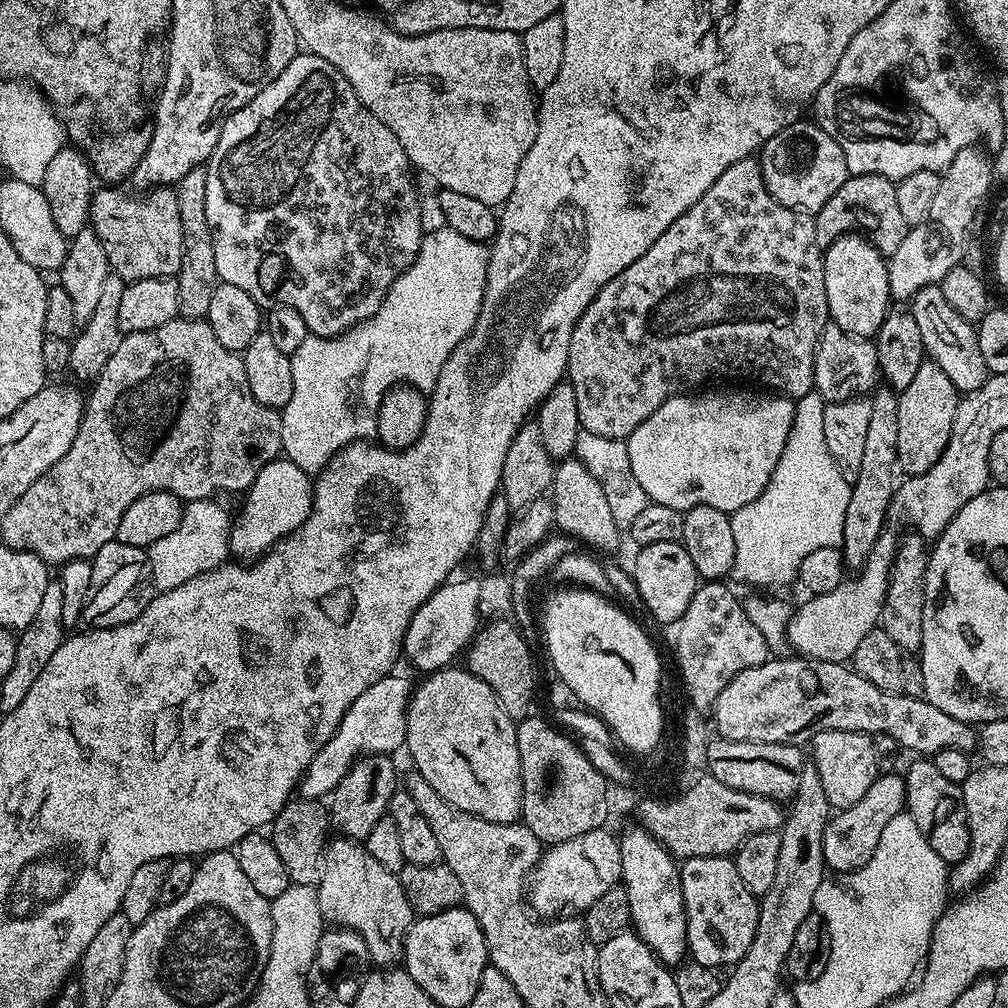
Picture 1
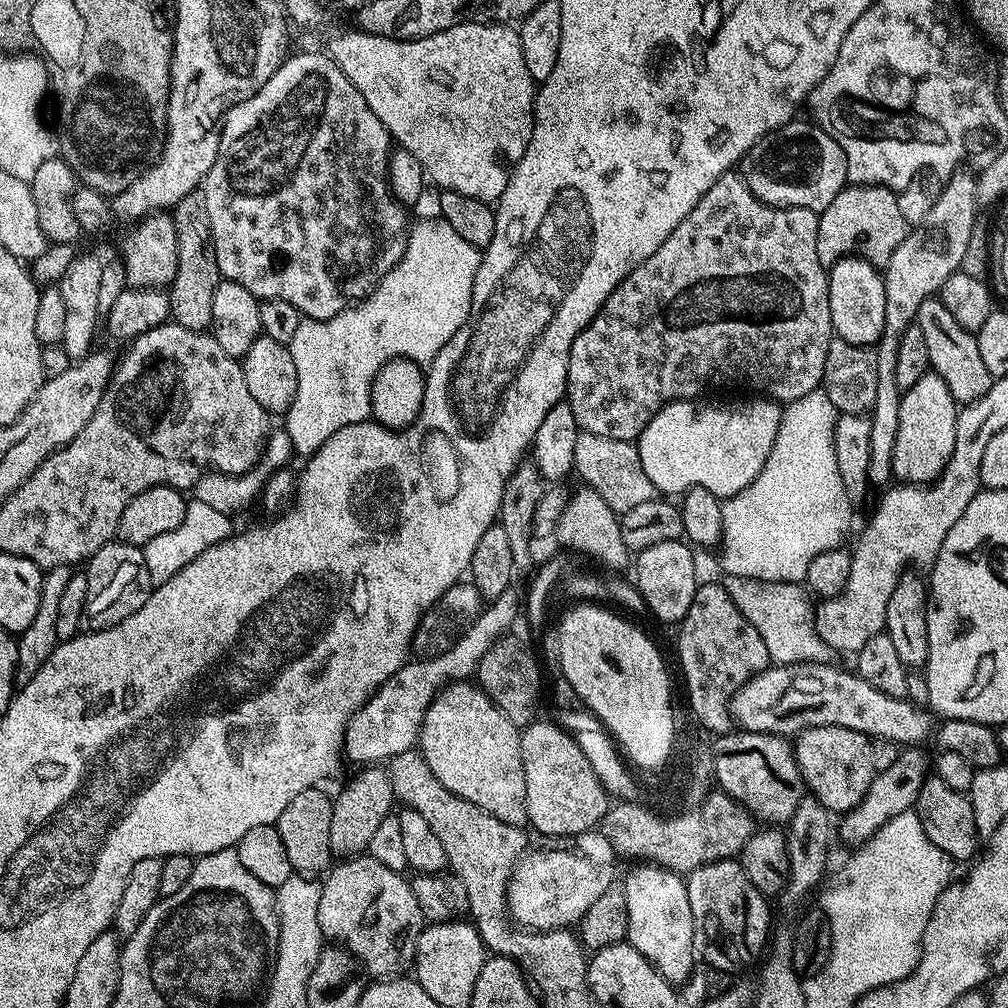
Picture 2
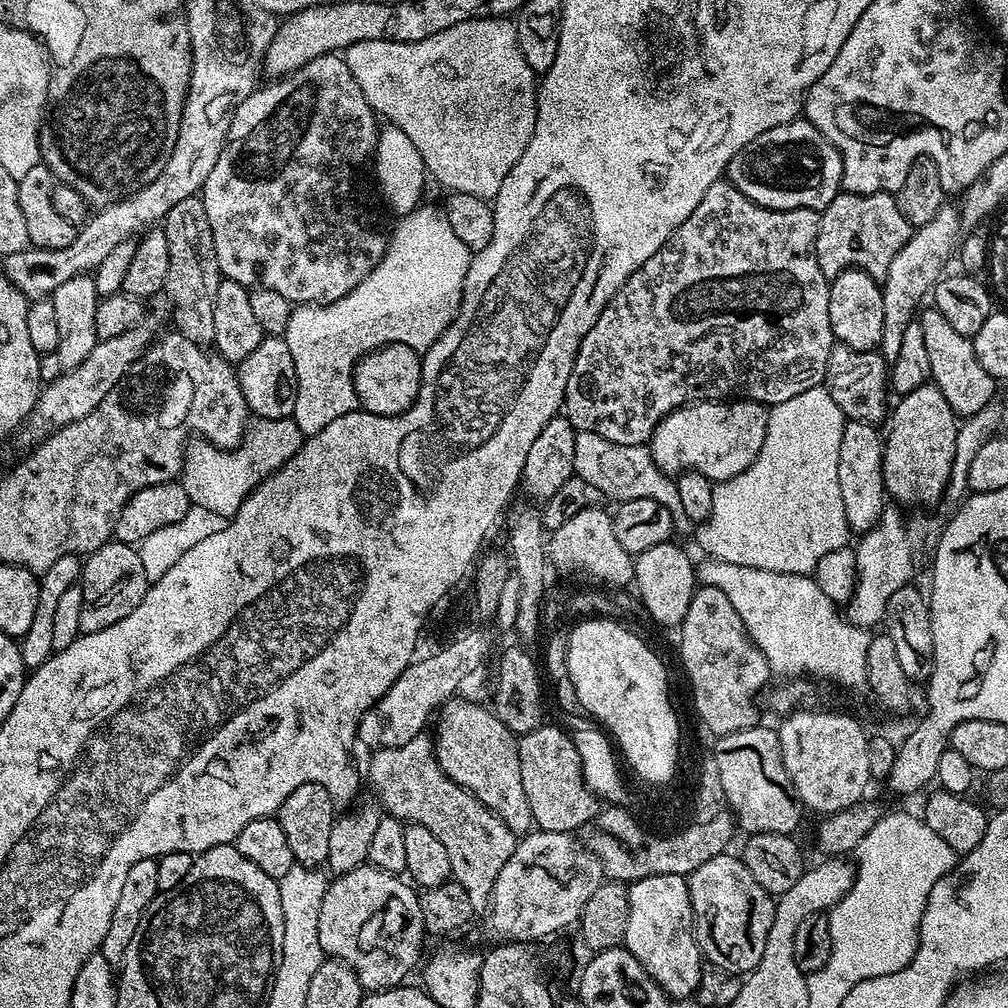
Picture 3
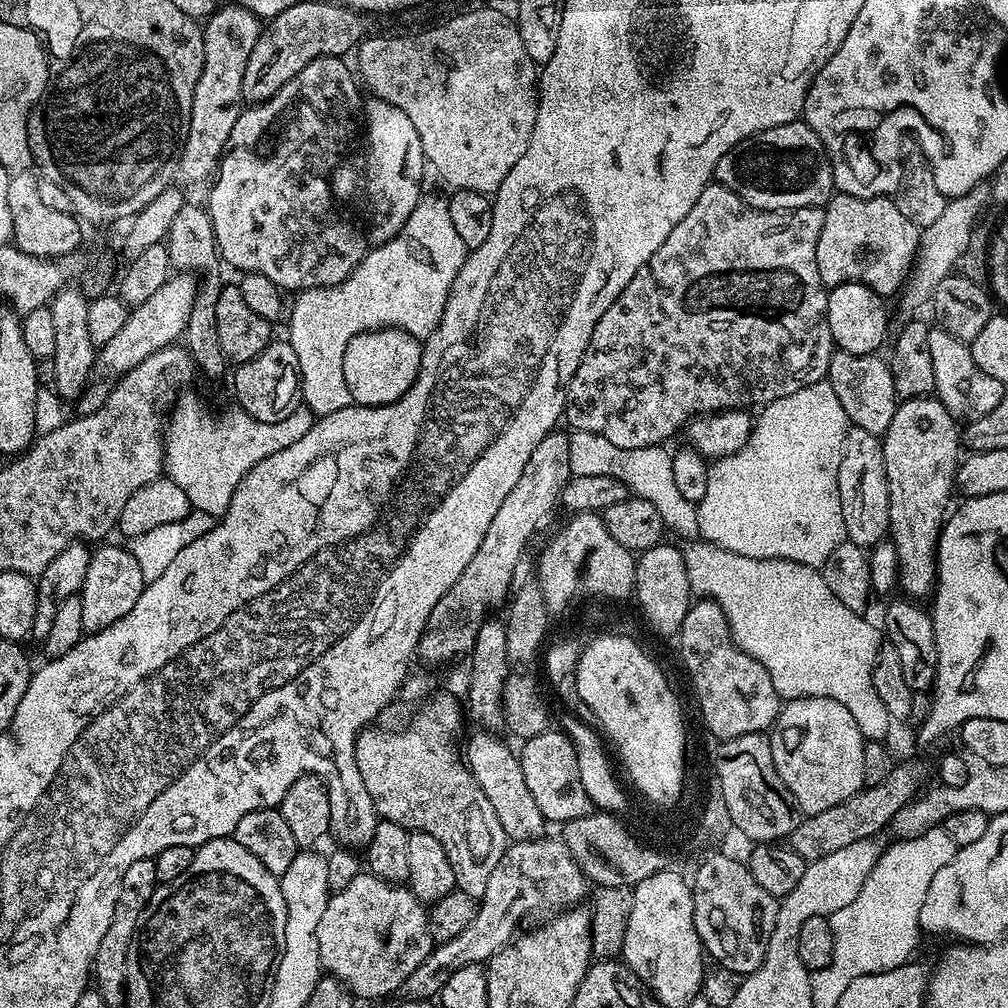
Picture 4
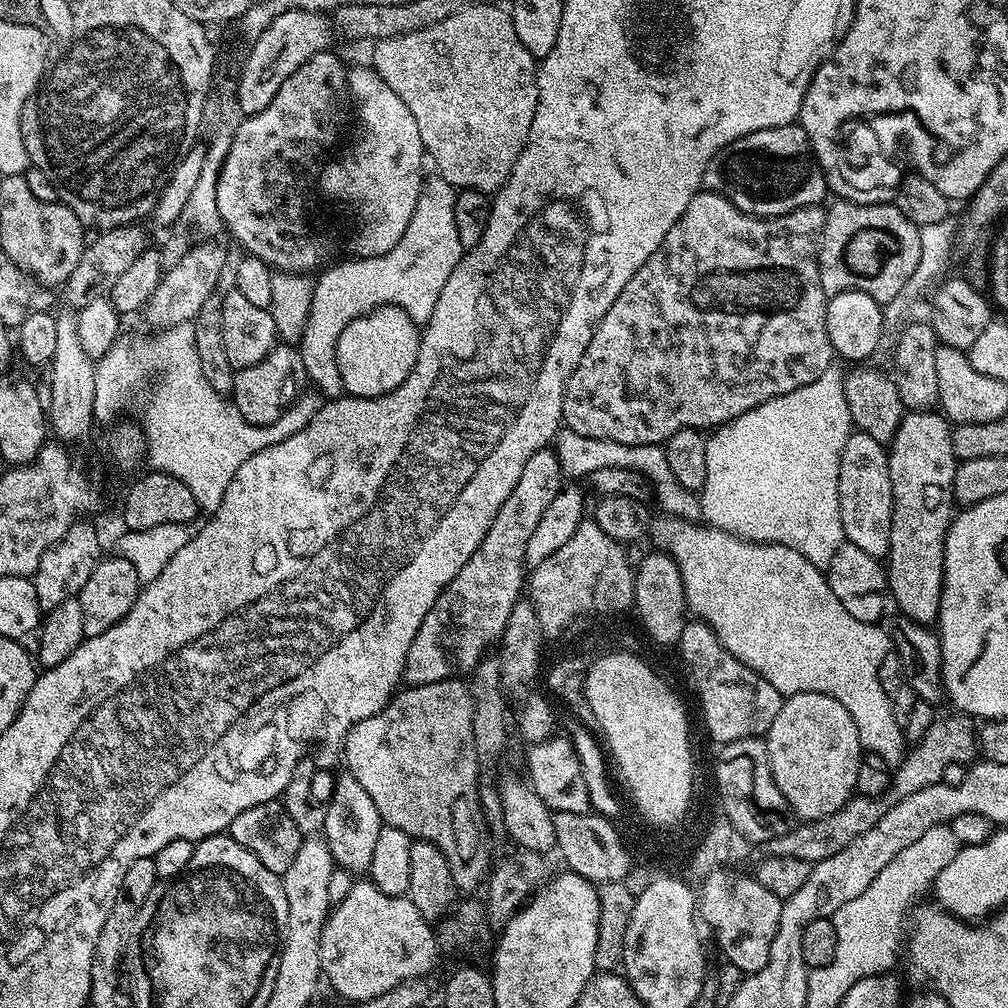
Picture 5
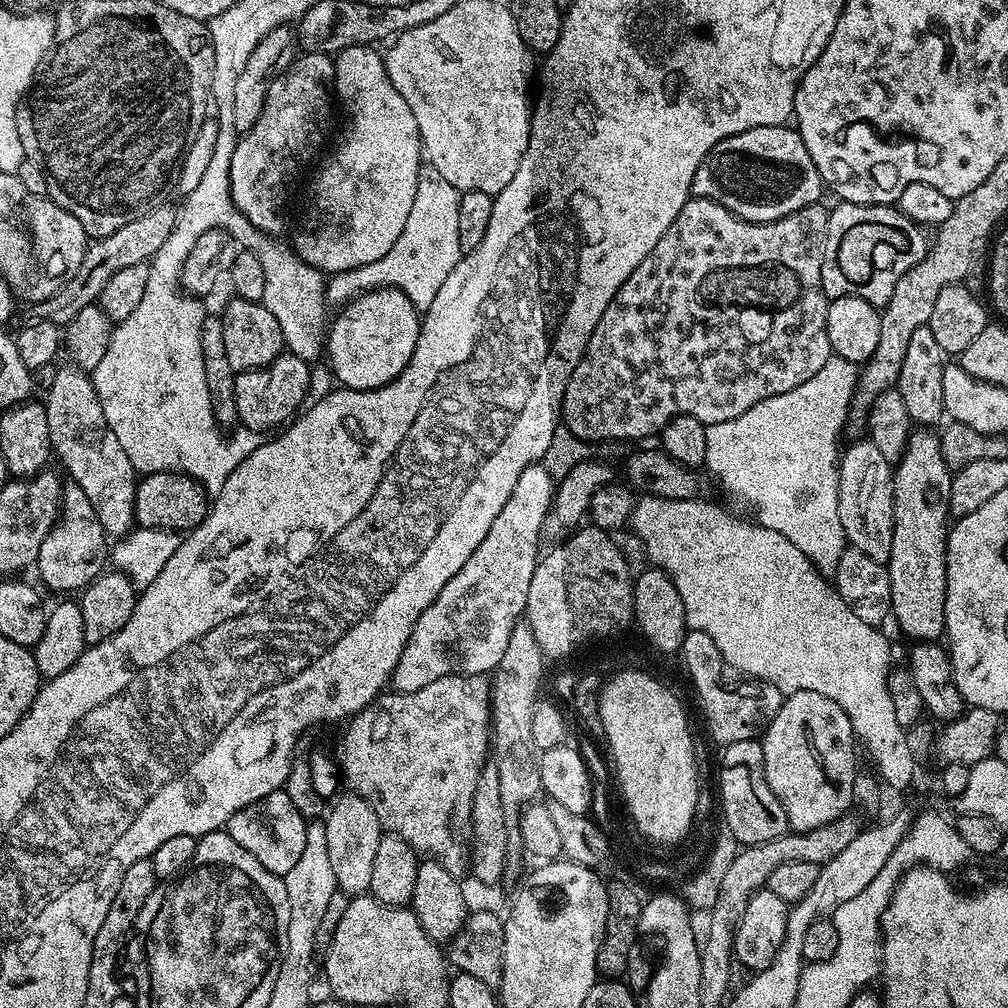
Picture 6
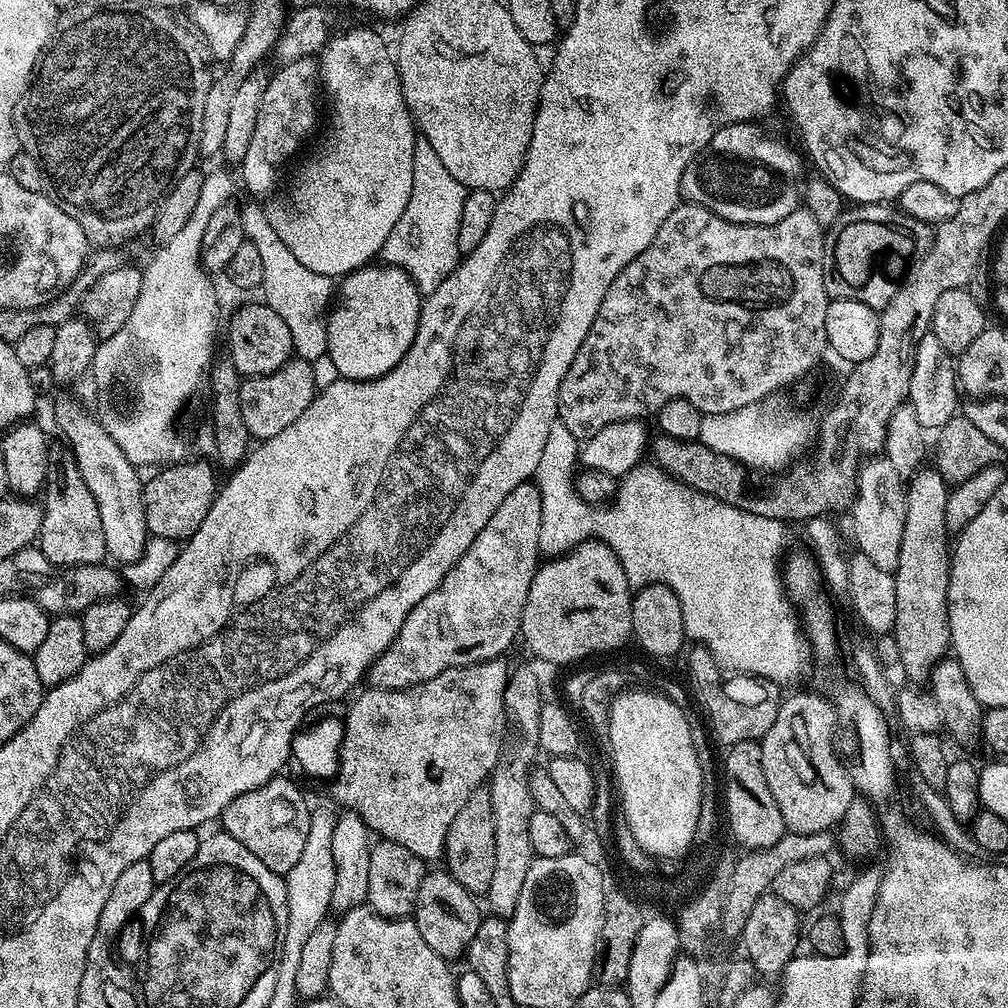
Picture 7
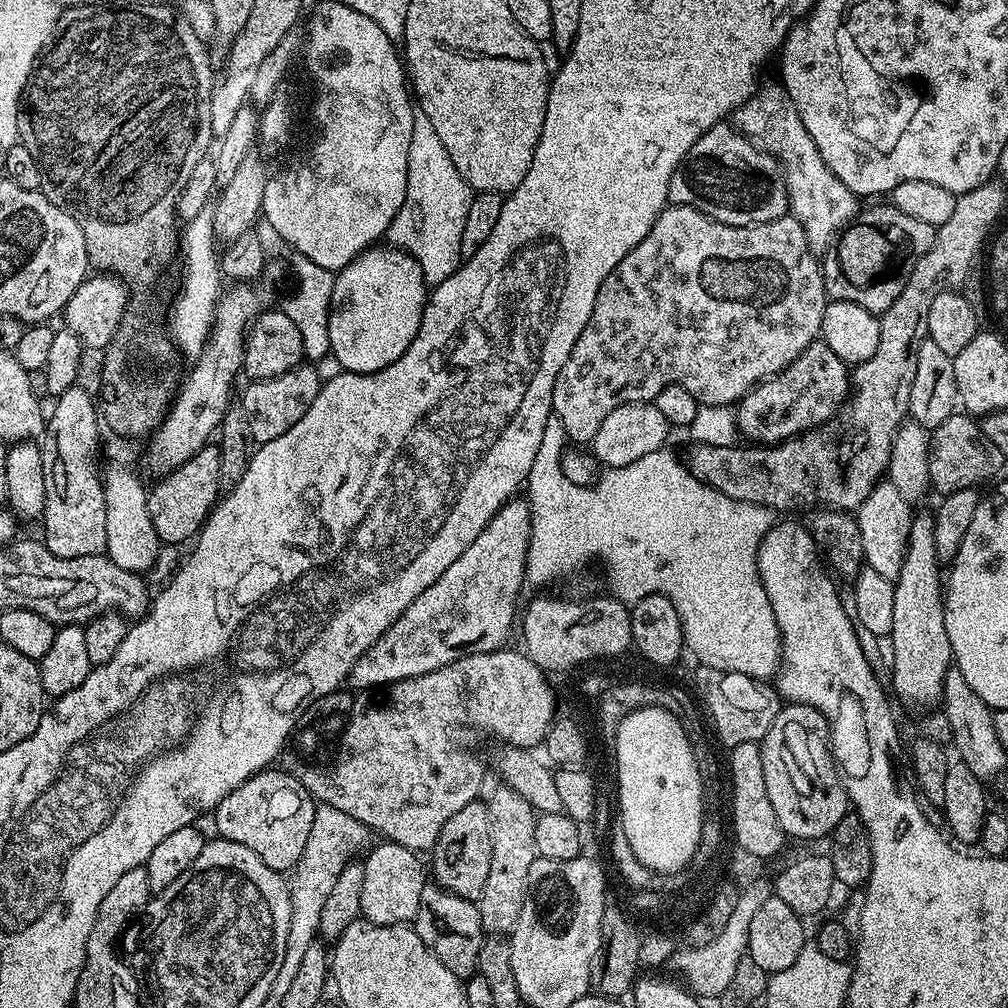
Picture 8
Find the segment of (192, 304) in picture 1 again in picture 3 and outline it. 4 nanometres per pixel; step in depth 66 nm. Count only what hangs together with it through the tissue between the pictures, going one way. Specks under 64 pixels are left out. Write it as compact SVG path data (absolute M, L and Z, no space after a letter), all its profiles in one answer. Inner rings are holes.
M199 195L182 198L182 202L177 202L165 214L162 230L170 245L170 270L164 279L163 295L168 296L172 303L171 327L190 338L190 342L211 345L214 338L214 297L218 295L222 277L203 199Z

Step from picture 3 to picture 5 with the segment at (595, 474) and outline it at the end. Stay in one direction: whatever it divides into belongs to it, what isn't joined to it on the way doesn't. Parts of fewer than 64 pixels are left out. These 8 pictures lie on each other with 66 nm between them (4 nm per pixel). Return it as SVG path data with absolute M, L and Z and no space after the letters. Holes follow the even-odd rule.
M561 427L554 441L554 451L558 458L560 475L564 478L576 478L572 476L584 476L590 478L594 470L603 470L606 466L616 466L626 470L642 472L650 481L654 500L660 503L660 512L678 516L681 520L693 522L701 519L700 497L697 493L678 486L678 478L670 471L666 462L666 454L659 444L643 444L642 446L626 446L622 442L610 442L606 438L586 438L582 434L574 434L574 430Z

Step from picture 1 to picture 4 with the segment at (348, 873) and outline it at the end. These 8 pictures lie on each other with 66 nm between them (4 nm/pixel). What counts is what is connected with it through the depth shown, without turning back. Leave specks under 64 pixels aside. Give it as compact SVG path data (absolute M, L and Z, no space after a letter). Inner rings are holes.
M362 874L358 878L354 878L342 890L331 893L326 902L326 910L322 913L322 919L318 921L318 954L320 955L320 967L329 976L335 976L337 980L341 980L353 997L364 1000L376 1000L379 996L388 996L399 993L400 987L404 985L404 980L410 978L410 974L414 974L414 970L418 970L418 966L422 966L422 962L430 955L434 947L434 941L428 933L428 914L425 905L420 903L418 897L411 892L403 884L391 884L382 878L371 874Z

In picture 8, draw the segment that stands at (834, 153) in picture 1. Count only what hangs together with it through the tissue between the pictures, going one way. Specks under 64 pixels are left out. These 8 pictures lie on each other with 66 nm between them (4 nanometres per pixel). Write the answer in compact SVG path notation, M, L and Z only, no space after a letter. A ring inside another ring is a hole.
M728 122L715 124L690 146L688 157L674 170L668 199L672 204L690 206L712 220L739 228L769 224L790 212L783 167Z

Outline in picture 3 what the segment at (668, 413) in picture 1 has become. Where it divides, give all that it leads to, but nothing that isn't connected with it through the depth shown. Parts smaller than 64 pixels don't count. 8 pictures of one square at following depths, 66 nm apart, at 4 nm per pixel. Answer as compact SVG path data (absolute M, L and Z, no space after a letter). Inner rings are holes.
M702 400L674 410L654 430L650 451L654 462L669 474L697 472L719 482L742 474L762 449L769 409L753 400Z

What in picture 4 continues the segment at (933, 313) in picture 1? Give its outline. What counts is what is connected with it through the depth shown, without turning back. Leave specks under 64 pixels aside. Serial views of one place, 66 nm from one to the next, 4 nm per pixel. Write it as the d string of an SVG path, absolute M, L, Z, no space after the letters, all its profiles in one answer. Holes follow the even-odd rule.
M939 326L929 327L930 338L930 362L934 365L934 393L935 399L946 406L946 410L958 422L967 422L986 418L998 402L1002 402L1002 394L1006 391L1006 385L998 378L990 378L986 370L981 370L974 362L972 349L969 345L954 338L947 330Z

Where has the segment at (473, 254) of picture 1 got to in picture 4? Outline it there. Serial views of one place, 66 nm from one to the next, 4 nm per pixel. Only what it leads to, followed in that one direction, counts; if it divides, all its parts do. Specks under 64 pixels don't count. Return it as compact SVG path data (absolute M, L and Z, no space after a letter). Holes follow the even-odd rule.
M421 195L420 201L410 210L410 218L406 218L406 226L398 230L394 238L385 244L377 244L365 251L362 262L342 283L334 287L308 288L295 297L295 304L288 324L288 341L298 357L301 378L301 399L317 417L344 409L351 403L352 395L346 386L342 371L342 358L345 357L346 346L350 339L358 333L370 332L384 327L401 328L417 338L426 338L440 325L442 310L446 306L446 298L450 294L450 286L454 286L454 278L458 278L458 270L462 270L466 249L462 238L454 231L450 218L450 206L442 195Z

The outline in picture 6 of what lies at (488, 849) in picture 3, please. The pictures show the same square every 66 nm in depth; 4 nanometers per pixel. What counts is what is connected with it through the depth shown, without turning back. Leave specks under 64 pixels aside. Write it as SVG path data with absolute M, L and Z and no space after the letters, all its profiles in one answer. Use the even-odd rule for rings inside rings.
M487 675L482 676L447 676L446 678L438 678L438 682L430 682L430 686L422 686L422 690L414 690L413 692L397 692L395 690L385 691L383 694L376 697L374 702L370 702L362 709L356 716L351 717L347 721L346 727L348 729L344 732L344 760L342 759L342 776L346 781L347 787L351 791L355 792L357 796L360 796L365 800L367 804L374 810L374 814L378 814L380 819L380 827L385 833L393 836L401 836L414 851L416 851L421 857L436 860L442 866L446 866L446 870L450 870L450 874L454 874L457 878L467 877L470 872L470 852L466 847L466 841L470 836L470 825L472 822L472 807L474 806L474 786L478 786L478 774L484 769L486 761L490 756L490 725L492 723L492 710L490 707L490 680Z

